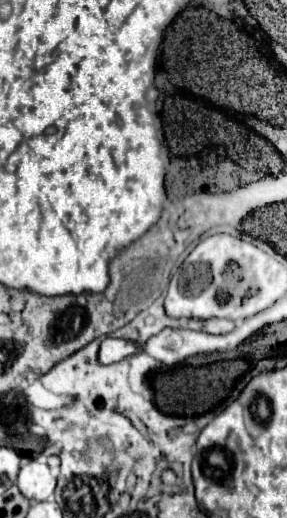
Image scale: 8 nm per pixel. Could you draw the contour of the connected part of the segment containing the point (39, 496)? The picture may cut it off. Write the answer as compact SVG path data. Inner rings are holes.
M32 459L26 463L18 473L18 489L22 495L30 501L46 501L54 495L56 479L50 471L50 467L38 459Z

